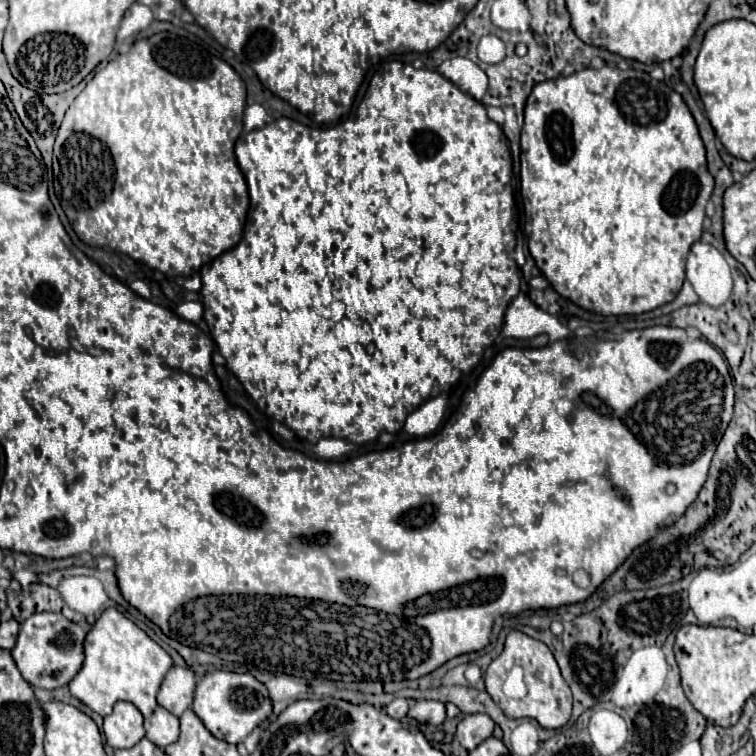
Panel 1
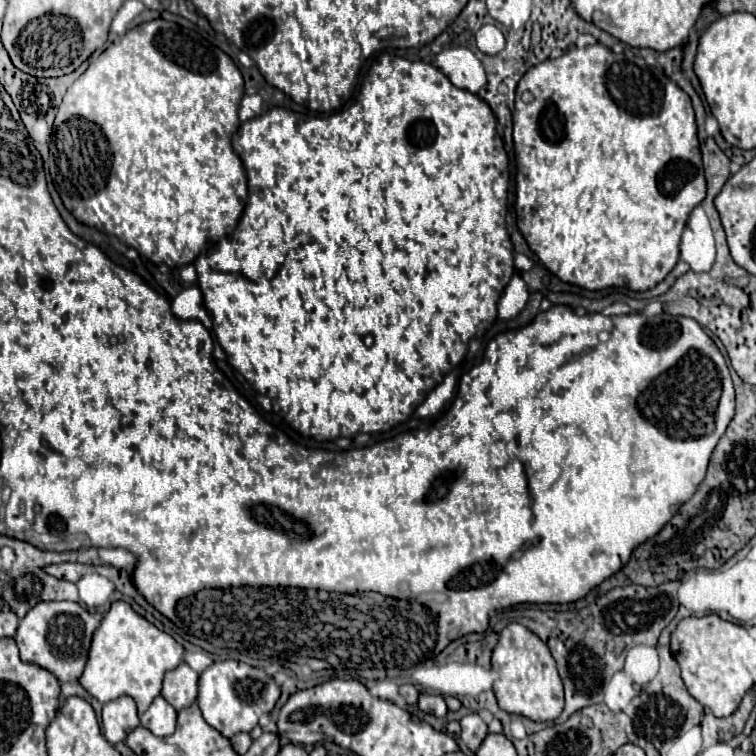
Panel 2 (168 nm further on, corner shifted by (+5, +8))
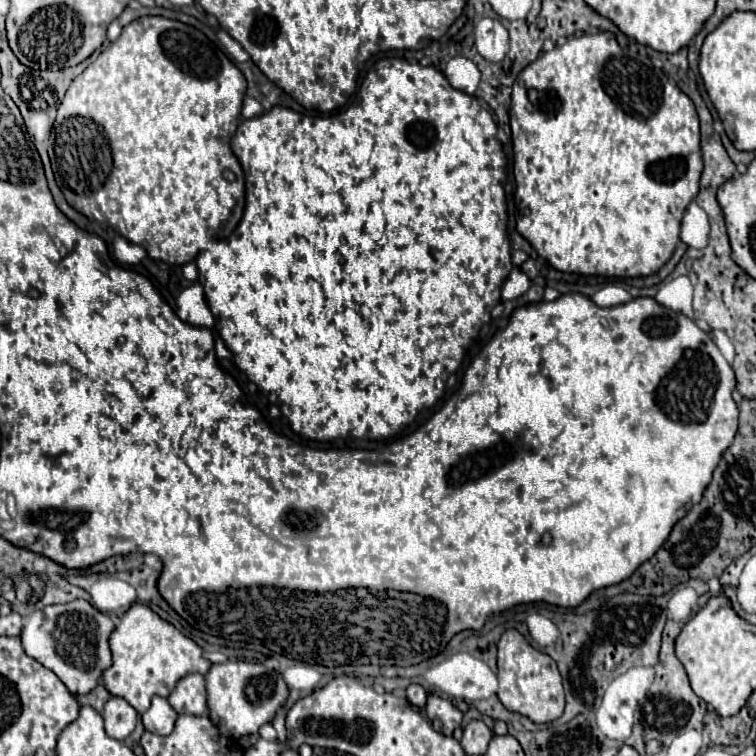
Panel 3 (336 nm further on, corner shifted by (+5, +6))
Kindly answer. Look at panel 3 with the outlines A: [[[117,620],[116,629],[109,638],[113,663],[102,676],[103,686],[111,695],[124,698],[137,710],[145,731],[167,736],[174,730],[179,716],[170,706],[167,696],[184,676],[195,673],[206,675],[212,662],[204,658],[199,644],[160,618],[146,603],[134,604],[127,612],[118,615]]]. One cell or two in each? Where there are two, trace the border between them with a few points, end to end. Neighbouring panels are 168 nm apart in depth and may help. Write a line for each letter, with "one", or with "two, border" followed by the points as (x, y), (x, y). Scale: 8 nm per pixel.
A: two, border (166, 697), (155, 695), (150, 700), (149, 707), (140, 716)

